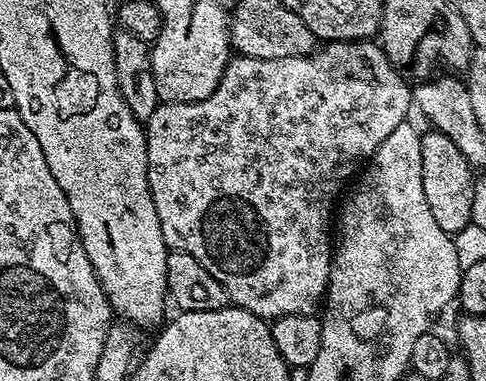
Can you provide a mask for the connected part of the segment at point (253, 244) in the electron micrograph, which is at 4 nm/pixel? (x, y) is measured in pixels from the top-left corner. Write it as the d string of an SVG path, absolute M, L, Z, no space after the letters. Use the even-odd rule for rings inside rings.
M363 40L360 42L328 42L319 45L311 54L305 54L304 56L288 56L287 58L281 58L280 60L260 60L259 58L244 58L241 56L231 57L224 68L220 84L216 88L216 92L212 92L212 96L208 96L204 100L196 100L195 102L162 102L156 108L156 112L152 112L152 116L144 123L144 129L146 131L146 155L148 156L148 184L150 185L150 191L152 192L152 204L156 204L156 216L160 216L160 232L164 232L164 240L166 241L167 247L169 247L170 250L188 252L188 256L196 256L196 260L200 260L200 264L204 264L204 268L208 268L208 272L212 272L212 276L216 276L216 280L220 280L220 284L224 284L224 288L228 292L228 296L233 305L243 306L248 312L257 314L259 318L273 320L275 318L283 318L284 316L296 316L297 314L314 314L315 311L317 311L317 306L319 309L319 307L323 305L327 289L330 285L332 215L336 210L336 202L334 206L334 197L336 197L338 193L340 193L339 195L343 193L342 182L348 181L347 183L349 183L351 179L359 173L363 163L374 155L376 148L380 148L380 144L384 144L384 139L388 137L395 128L400 128L402 122L407 121L409 114L406 113L408 113L409 110L412 110L411 83L390 63L388 56L382 50L381 45L374 40Z

